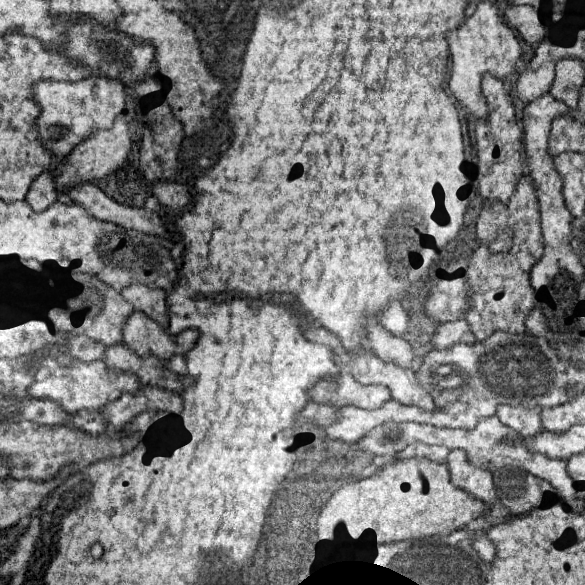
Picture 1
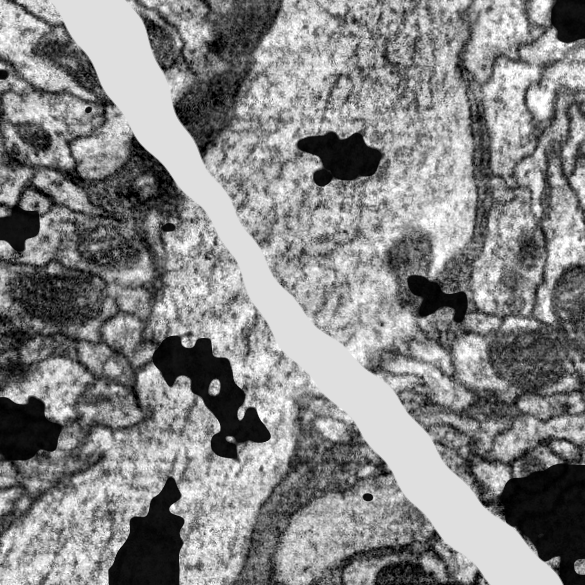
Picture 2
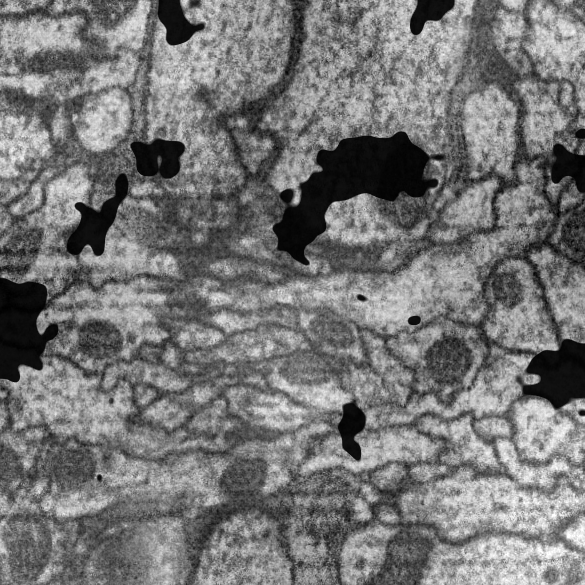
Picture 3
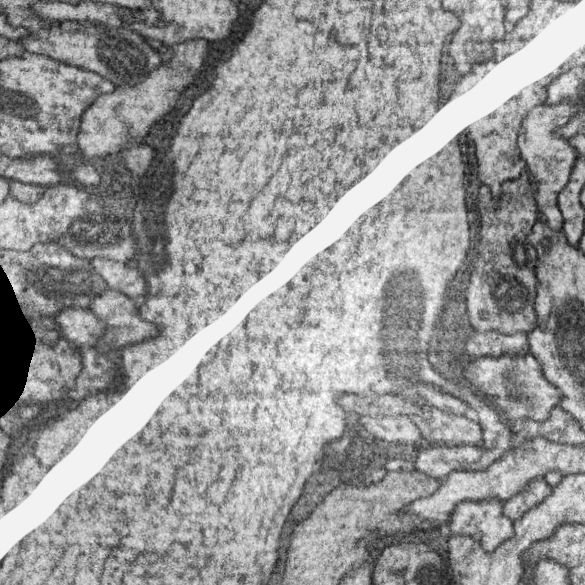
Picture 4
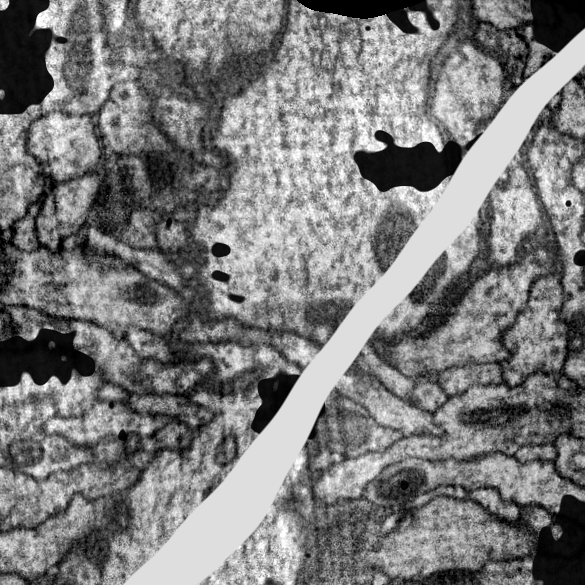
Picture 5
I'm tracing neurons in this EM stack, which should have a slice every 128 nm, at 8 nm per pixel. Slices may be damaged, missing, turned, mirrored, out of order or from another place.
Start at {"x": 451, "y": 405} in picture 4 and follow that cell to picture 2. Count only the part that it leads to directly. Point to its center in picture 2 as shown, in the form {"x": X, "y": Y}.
{"x": 433, "y": 353}

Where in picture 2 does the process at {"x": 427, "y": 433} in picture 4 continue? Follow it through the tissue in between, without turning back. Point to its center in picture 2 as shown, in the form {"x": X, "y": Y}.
{"x": 441, "y": 390}

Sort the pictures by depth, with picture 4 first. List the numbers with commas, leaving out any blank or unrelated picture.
4, 2, 1, 5, 3

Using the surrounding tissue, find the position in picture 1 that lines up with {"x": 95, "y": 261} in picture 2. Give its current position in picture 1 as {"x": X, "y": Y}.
{"x": 100, "y": 258}

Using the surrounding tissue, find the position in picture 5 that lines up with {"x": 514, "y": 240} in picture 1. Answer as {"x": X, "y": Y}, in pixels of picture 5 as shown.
{"x": 534, "y": 282}

